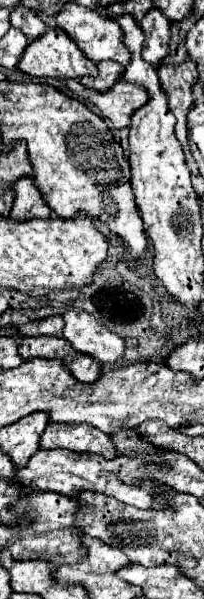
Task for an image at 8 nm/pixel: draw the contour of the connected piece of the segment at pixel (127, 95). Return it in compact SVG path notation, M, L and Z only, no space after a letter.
M65 80L65 86L73 98L85 98L101 110L101 116L107 118L117 130L129 126L131 112L141 108L147 102L147 94L137 84L117 82L109 92L93 92L81 86L77 80Z

